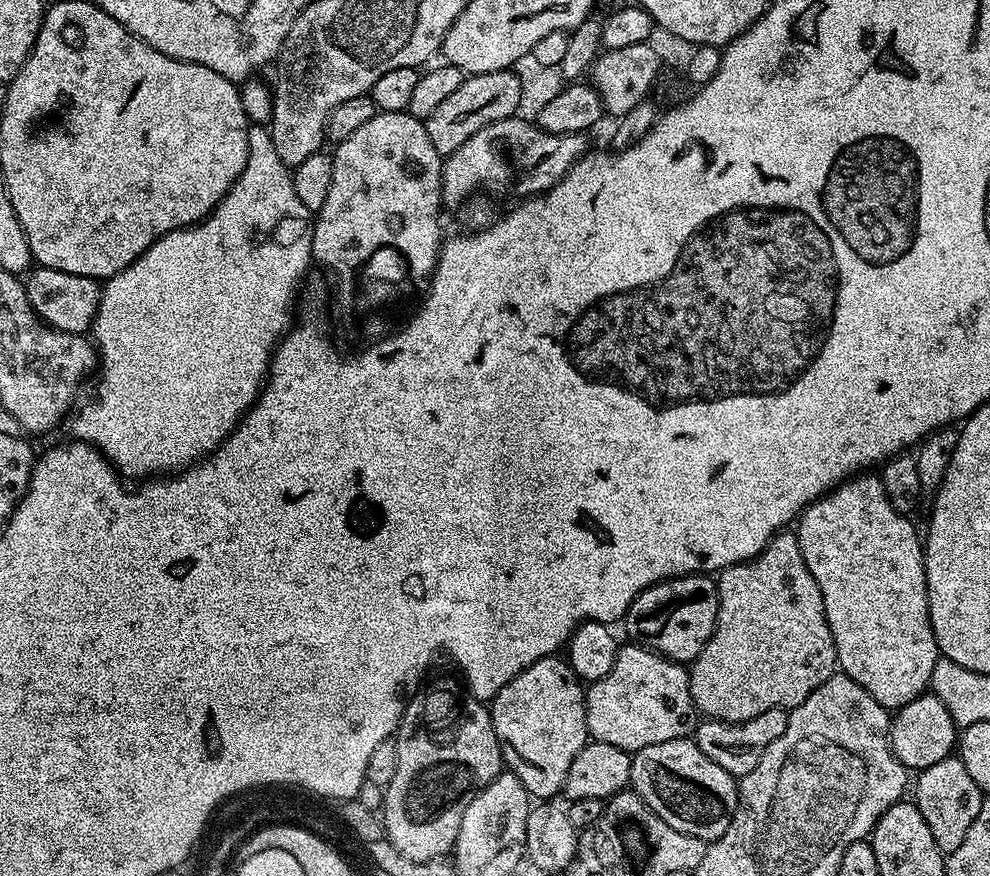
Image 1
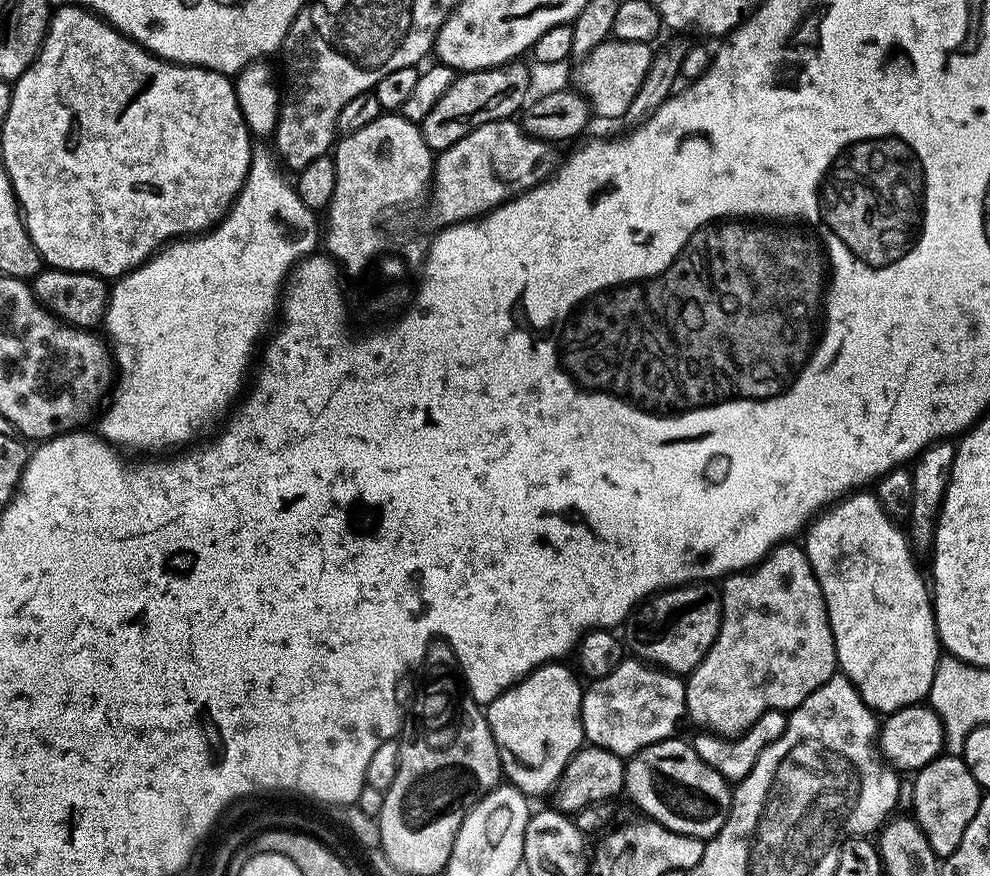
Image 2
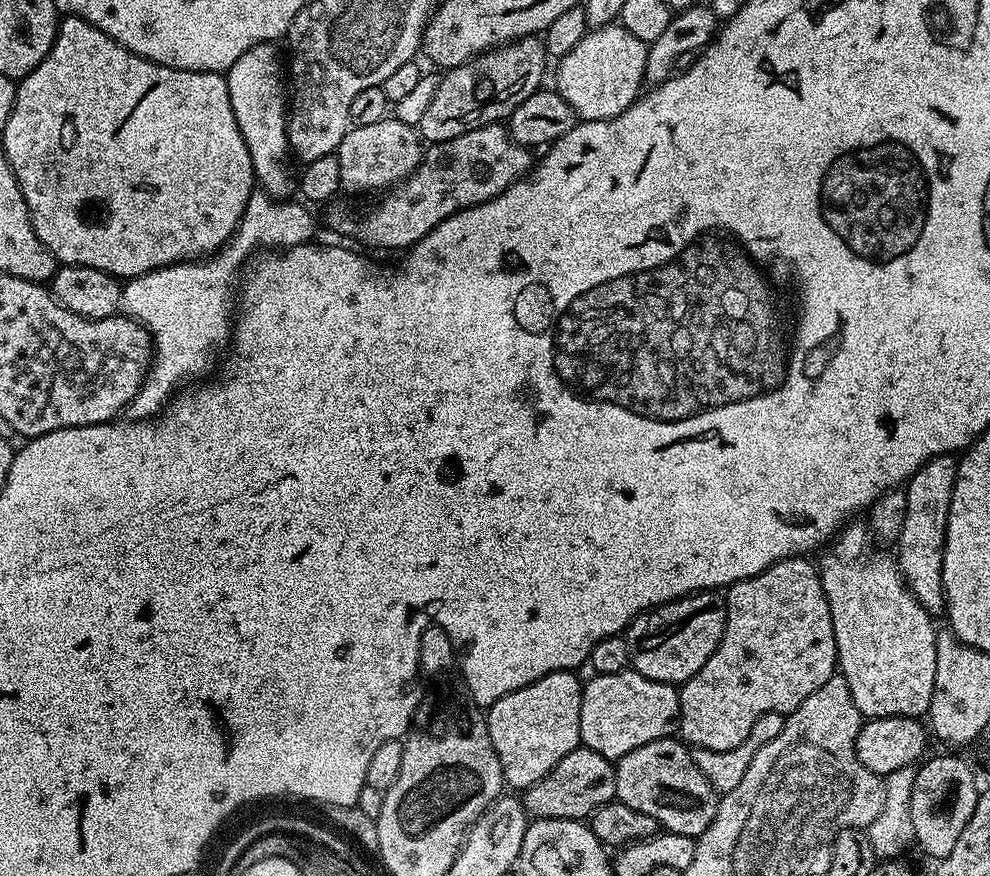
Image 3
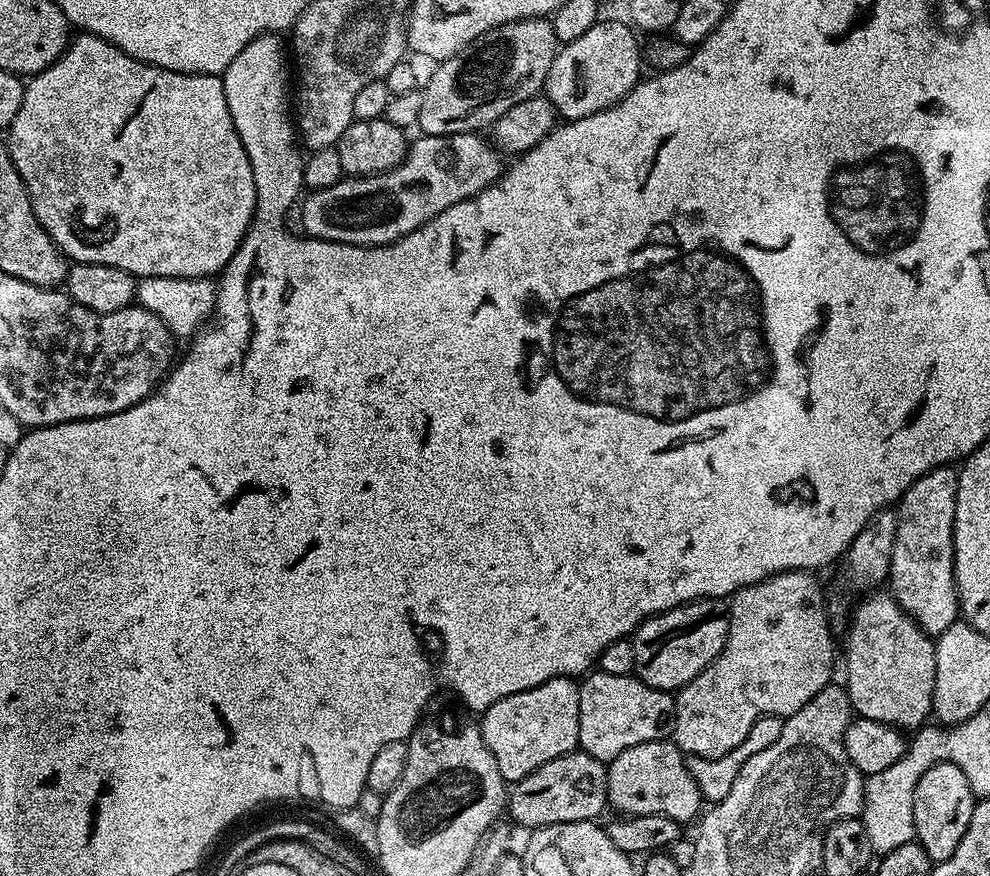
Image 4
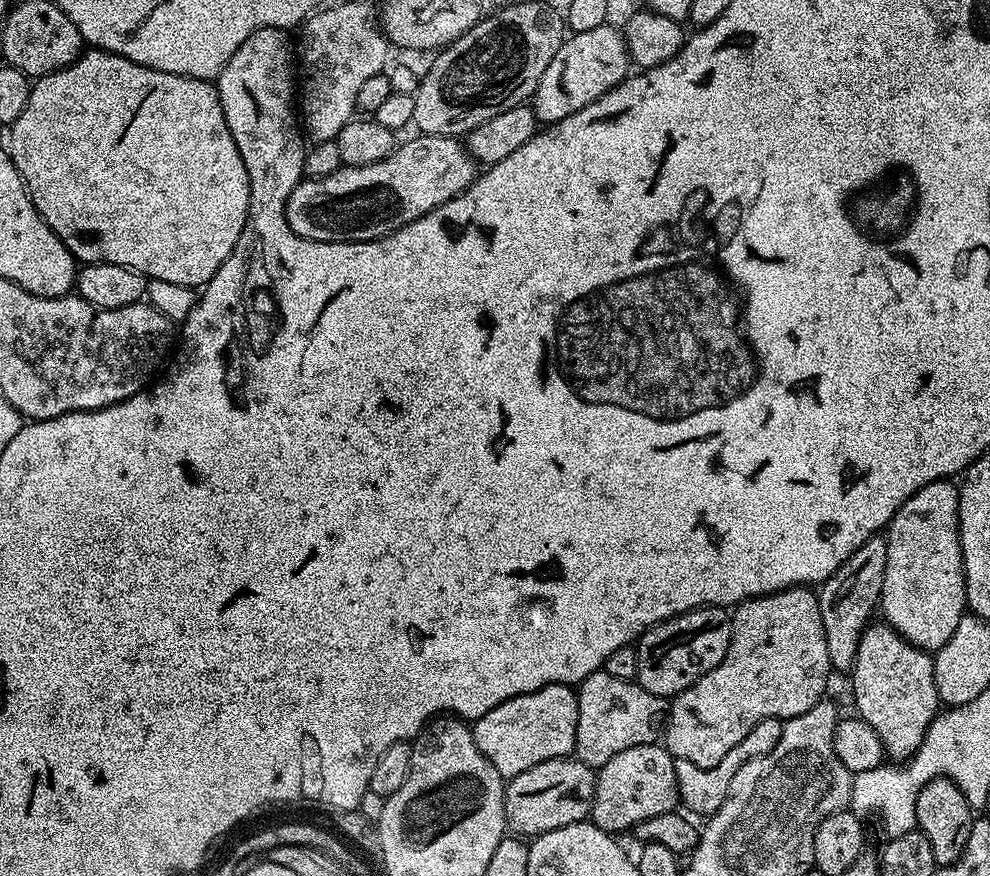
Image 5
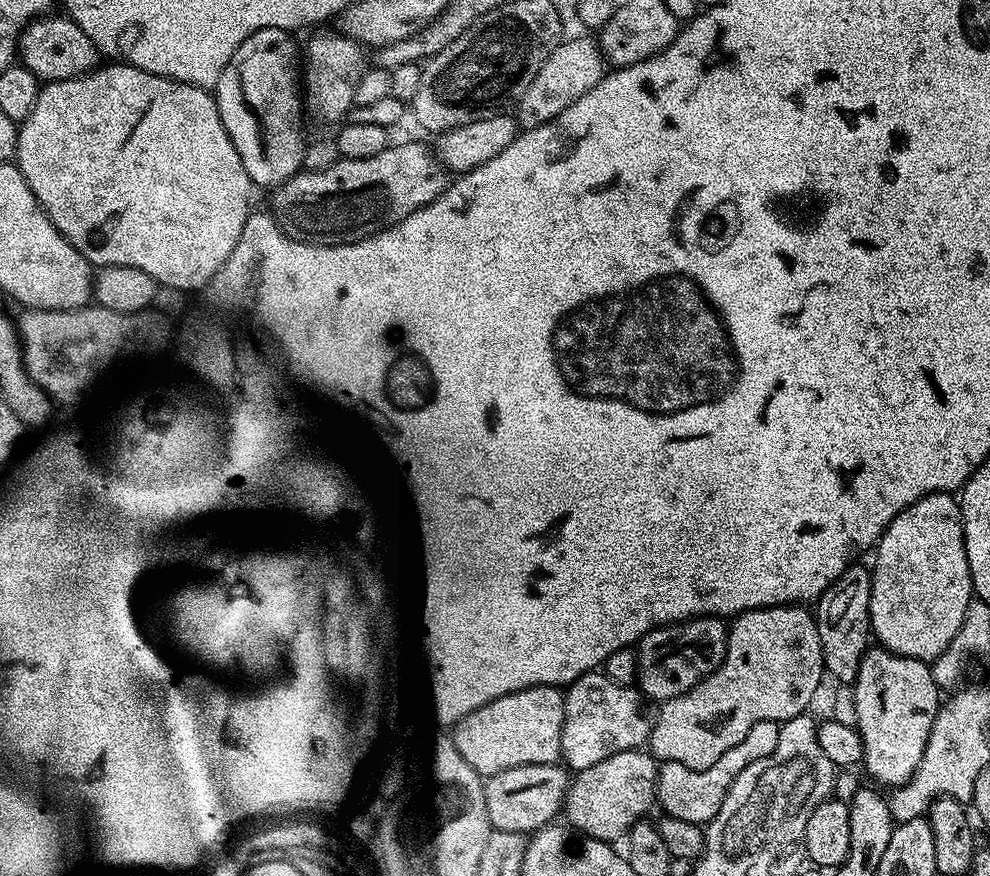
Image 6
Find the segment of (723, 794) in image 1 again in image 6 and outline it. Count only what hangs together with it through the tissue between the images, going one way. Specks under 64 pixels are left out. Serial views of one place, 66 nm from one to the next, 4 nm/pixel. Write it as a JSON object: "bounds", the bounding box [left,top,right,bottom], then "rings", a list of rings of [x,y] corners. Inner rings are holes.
{"bounds":[566,748,660,842],"rings":[[[631,748],[622,754],[598,762],[586,770],[576,772],[571,781],[566,805],[566,817],[585,837],[617,842],[629,835],[636,821],[647,817],[652,804],[657,803],[656,783],[660,764],[651,751]]]}

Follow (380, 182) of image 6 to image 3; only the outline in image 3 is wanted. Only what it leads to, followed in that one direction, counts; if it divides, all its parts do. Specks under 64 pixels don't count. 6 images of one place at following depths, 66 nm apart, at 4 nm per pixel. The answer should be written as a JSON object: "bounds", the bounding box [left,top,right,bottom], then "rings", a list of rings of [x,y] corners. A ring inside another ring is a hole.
{"bounds":[323,123,534,250],"rings":[[[503,123],[487,124],[481,128],[470,130],[466,134],[458,134],[458,138],[450,138],[446,142],[438,142],[437,144],[429,143],[423,149],[420,165],[399,184],[392,185],[391,188],[381,191],[379,195],[372,194],[367,198],[337,198],[323,209],[324,220],[337,232],[340,236],[353,236],[356,240],[361,240],[364,244],[369,244],[372,248],[400,248],[399,250],[407,250],[413,244],[417,244],[426,234],[430,234],[430,230],[434,230],[434,226],[438,226],[446,218],[450,218],[455,212],[460,212],[464,208],[473,208],[475,204],[485,204],[486,201],[494,199],[498,194],[502,194],[517,180],[523,180],[528,175],[534,164],[534,156],[529,149],[523,148],[518,142],[514,142],[514,138],[508,133],[507,127]]]}

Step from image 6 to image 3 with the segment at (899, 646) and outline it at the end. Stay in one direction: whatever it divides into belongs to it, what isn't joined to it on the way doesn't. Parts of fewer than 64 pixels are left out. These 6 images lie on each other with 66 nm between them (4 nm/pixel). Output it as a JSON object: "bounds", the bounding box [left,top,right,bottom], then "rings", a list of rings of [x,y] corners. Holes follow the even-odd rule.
{"bounds":[898,454,957,614],"rings":[[[952,454],[935,456],[906,481],[906,510],[898,537],[898,563],[905,584],[929,614],[945,611],[942,558],[946,546],[946,522],[950,514],[950,498],[954,494],[957,463],[957,457]]]}

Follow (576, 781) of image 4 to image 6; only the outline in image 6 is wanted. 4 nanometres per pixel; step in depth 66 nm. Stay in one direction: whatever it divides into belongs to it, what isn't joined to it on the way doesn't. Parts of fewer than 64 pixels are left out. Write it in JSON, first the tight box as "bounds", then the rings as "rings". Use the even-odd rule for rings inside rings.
{"bounds":[494,763,570,832],"rings":[[[559,763],[527,764],[501,772],[498,783],[500,789],[494,792],[494,819],[497,825],[508,832],[536,832],[546,827],[559,812],[561,815],[565,811],[570,772]]]}

